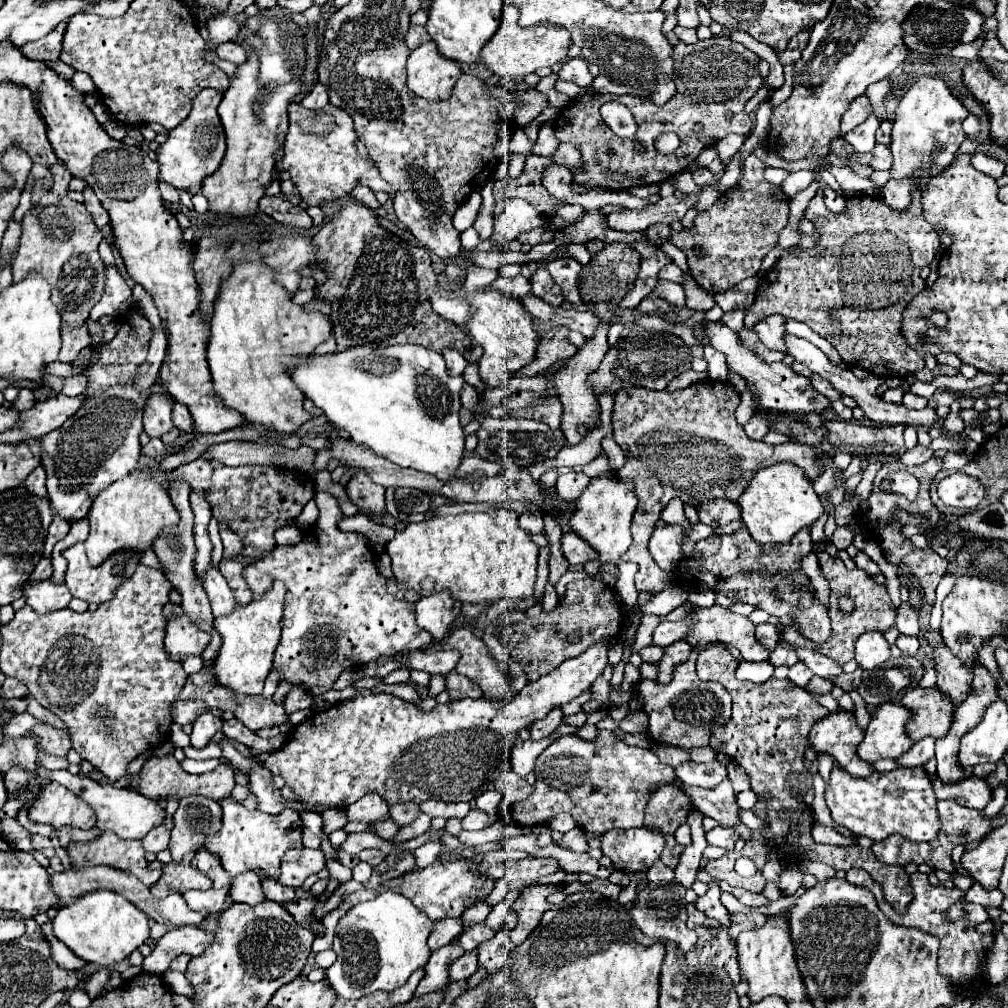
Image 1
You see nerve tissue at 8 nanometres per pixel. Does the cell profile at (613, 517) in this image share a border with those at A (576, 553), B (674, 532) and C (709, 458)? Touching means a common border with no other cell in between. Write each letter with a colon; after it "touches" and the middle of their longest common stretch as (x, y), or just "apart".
A: touches (588, 543)
B: apart
C: touches (634, 510)

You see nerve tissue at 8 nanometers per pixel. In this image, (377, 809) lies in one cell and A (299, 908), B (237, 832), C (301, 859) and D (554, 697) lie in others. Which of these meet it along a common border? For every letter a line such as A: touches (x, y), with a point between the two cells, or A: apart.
A: apart
B: apart
C: apart
D: touches (364, 794)

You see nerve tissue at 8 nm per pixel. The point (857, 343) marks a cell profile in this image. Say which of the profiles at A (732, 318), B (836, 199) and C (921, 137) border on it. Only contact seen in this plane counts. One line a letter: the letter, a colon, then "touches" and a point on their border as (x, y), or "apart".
A: touches (744, 317)
B: touches (828, 207)
C: touches (895, 208)

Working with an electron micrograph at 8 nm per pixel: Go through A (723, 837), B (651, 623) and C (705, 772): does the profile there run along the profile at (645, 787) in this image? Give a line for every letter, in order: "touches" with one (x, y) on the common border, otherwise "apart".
A: apart
B: apart
C: touches (675, 774)

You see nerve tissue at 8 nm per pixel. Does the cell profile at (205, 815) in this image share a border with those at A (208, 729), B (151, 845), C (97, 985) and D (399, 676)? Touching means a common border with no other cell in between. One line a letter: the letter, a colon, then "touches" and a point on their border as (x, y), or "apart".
A: apart
B: touches (169, 840)
C: apart
D: apart

